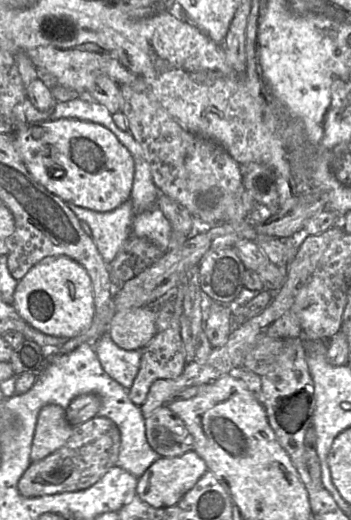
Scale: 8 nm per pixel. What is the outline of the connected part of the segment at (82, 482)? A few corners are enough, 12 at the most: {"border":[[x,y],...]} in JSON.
{"border":[[95,416],[30,464],[24,497],[87,489],[117,465],[119,428]]}

